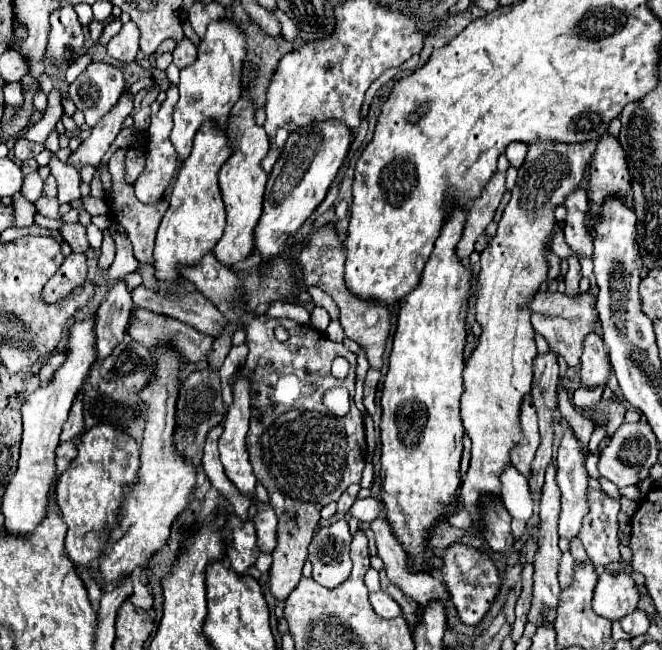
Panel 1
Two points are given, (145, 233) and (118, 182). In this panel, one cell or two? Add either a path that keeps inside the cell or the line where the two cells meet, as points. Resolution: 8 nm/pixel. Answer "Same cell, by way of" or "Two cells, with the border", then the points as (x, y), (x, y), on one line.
Same cell, by way of (144, 225)

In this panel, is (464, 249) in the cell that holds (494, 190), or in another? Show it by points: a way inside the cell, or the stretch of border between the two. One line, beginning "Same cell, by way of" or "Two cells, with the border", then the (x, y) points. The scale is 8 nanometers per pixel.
Same cell, by way of (482, 220)

